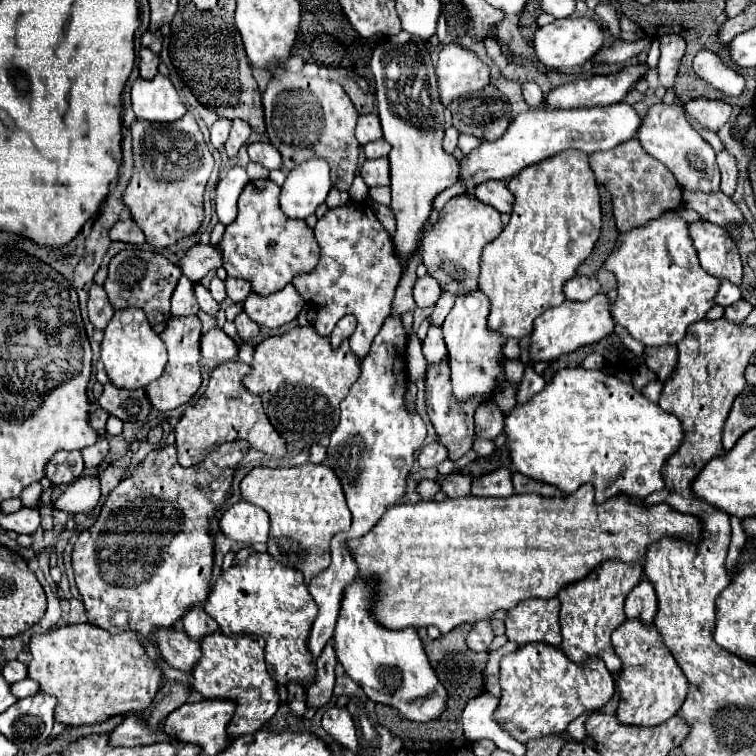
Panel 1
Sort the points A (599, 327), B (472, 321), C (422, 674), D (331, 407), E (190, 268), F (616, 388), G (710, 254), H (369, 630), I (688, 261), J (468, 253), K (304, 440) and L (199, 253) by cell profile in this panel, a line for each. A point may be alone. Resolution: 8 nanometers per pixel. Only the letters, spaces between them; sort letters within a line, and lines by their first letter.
A
B
C H
D K
E L
F
G
I
J

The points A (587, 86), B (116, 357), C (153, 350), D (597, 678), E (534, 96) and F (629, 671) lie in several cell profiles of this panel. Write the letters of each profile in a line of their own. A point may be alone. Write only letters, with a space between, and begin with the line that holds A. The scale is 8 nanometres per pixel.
A
B C
D
E
F

